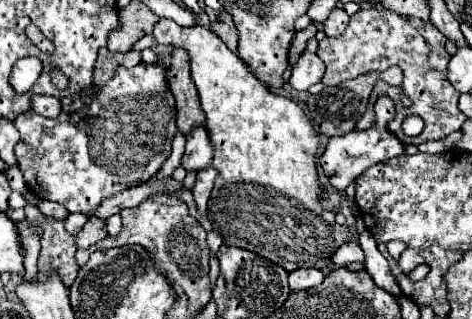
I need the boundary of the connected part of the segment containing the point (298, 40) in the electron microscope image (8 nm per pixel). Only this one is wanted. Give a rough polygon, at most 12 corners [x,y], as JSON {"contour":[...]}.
{"contour":[[316,22],[296,32],[290,48],[290,62],[298,60],[306,42],[318,32]]}

